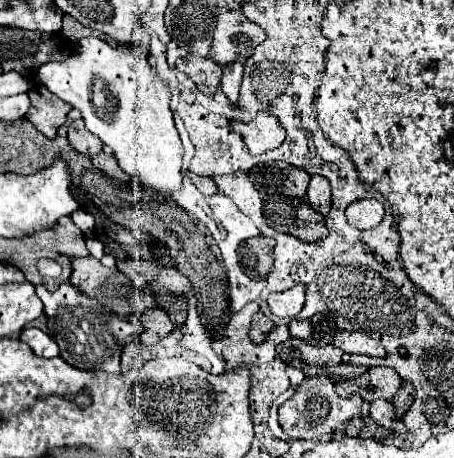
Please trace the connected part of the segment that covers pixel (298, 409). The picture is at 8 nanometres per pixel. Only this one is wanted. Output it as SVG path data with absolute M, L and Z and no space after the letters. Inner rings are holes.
M312 376L306 378L300 388L294 392L292 398L288 398L280 408L280 426L282 430L296 440L316 440L322 434L330 434L338 424L360 416L362 408L362 398L360 396L350 396L350 398L340 398L334 390L332 380L326 376Z

